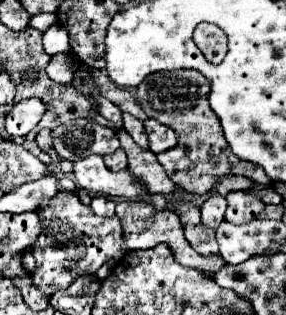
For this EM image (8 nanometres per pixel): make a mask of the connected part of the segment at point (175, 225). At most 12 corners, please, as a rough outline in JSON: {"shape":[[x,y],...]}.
{"shape":[[118,201],[122,251],[164,243],[180,265],[216,273],[220,257],[198,255],[174,211]]}

